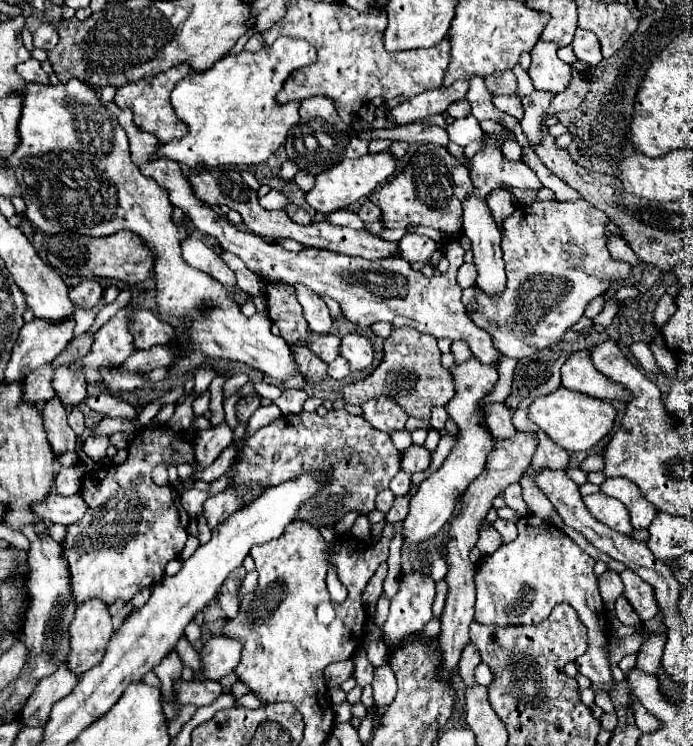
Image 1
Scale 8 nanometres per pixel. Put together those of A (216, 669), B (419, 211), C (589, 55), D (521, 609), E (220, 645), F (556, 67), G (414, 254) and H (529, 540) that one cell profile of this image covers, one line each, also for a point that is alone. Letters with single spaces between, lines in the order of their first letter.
A E
B
C
D H
F
G

